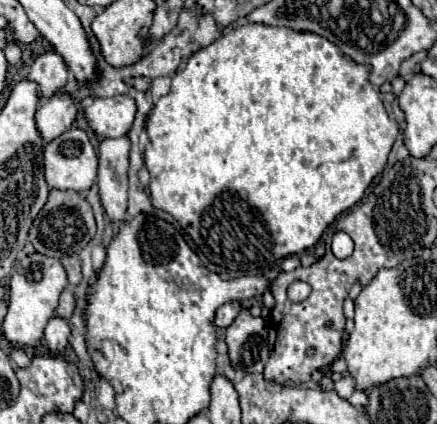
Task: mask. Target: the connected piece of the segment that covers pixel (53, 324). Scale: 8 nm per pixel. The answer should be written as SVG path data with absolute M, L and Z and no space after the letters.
M51 317L51 321L45 327L45 347L49 349L49 353L61 353L67 345L67 339L71 335L69 323L61 317Z

